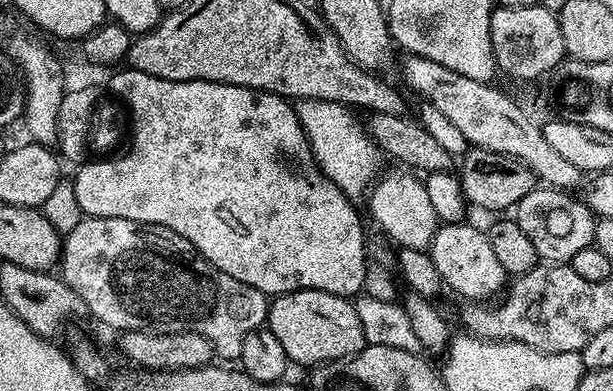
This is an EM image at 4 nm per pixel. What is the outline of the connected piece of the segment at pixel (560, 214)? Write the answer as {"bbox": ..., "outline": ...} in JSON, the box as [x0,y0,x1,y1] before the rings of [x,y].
{"bbox":[513,185,596,265],"outline":[[[546,185],[536,186],[513,208],[513,217],[521,225],[521,230],[533,241],[540,260],[551,265],[570,264],[573,253],[592,246],[595,242],[596,214],[582,198],[574,199],[574,194],[563,189]]]}

